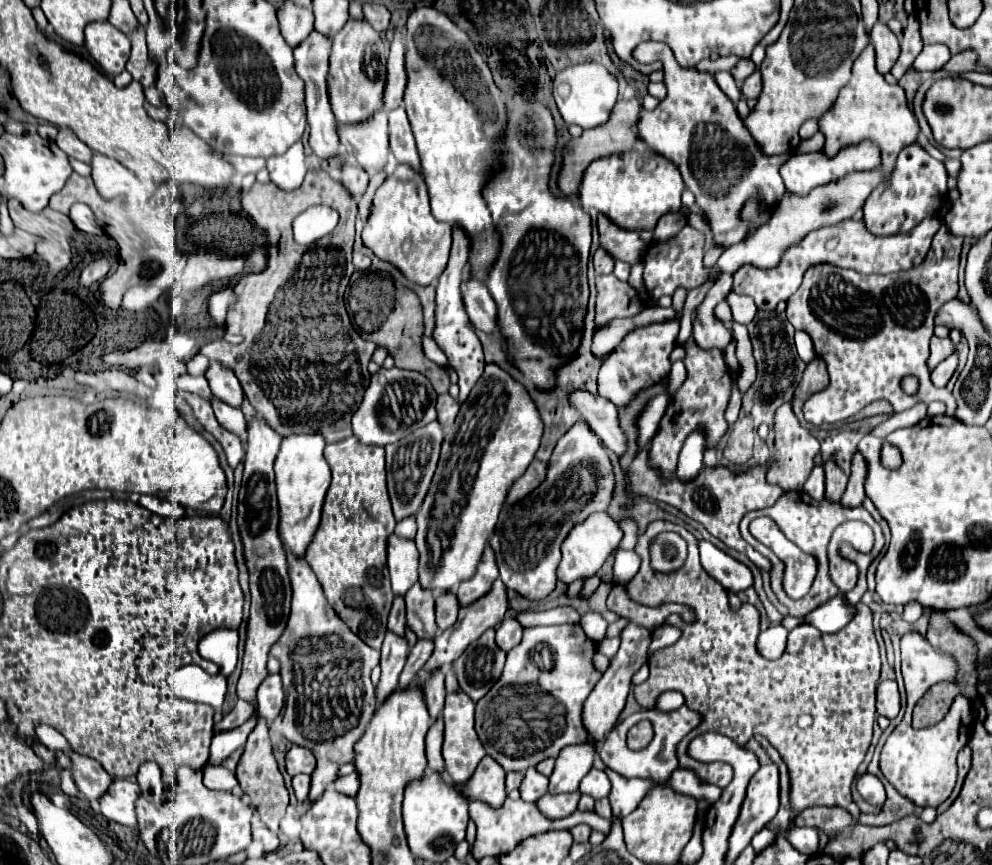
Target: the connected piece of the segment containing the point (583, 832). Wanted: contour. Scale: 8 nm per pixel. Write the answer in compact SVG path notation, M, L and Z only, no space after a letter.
M575 825L573 829L569 829L569 833L573 835L573 841L575 841L575 843L585 843L585 841L589 839L591 827L589 827L589 825Z

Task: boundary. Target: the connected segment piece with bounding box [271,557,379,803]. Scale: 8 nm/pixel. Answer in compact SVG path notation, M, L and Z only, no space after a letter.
M289 557L289 567L291 567L289 575L291 575L292 588L291 611L283 635L271 647L271 653L277 653L277 659L281 663L285 705L279 717L272 722L271 729L283 733L283 737L287 737L291 743L301 745L315 755L317 767L311 775L311 791L309 791L309 801L313 803L331 783L335 783L337 769L353 759L353 745L365 733L365 727L373 717L377 701L375 701L375 687L369 677L373 667L379 665L379 651L365 645L337 617L337 613L327 603L321 585L305 559Z

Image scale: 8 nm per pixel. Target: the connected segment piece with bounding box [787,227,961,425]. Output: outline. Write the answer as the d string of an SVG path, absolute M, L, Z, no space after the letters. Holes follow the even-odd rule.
M941 227L933 237L925 261L917 269L889 275L861 275L853 269L825 263L807 269L801 287L787 301L787 319L795 329L809 333L817 355L827 363L831 379L823 391L813 393L803 403L807 423L843 423L877 399L889 401L895 413L931 401L945 403L947 415L955 413L953 395L931 383L925 361L929 357L935 313L959 291L959 253L961 237L953 237ZM907 375L919 381L915 395L905 393L901 387Z

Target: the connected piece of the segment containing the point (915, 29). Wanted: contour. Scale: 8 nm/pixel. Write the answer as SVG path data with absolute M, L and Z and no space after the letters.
M913 15L913 17L907 19L907 25L905 25L905 29L903 29L901 57L899 57L899 61L893 65L891 75L893 75L895 79L901 79L903 73L911 67L913 59L921 53L921 49L923 49L923 43L921 43L921 37L919 37L919 21L917 21L917 17Z

